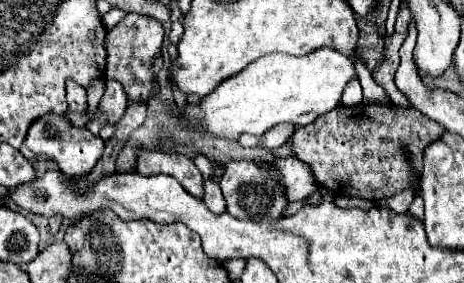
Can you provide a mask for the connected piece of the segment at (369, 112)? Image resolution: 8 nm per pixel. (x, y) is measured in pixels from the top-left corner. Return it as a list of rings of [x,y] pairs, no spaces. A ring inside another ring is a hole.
[[[357,105],[333,109],[317,123],[297,127],[291,145],[295,157],[307,163],[317,179],[331,195],[355,195],[371,201],[393,197],[409,185],[409,163],[403,155],[403,145],[409,147],[413,163],[421,171],[423,149],[443,135],[445,129],[431,129],[431,125],[417,125],[415,111],[395,105]]]

